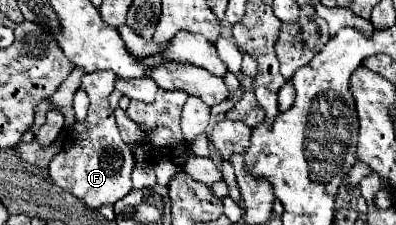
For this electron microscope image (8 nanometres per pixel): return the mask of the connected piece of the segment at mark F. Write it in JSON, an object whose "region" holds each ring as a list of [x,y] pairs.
{"region":[[[109,70],[83,76],[81,86],[91,100],[87,118],[73,124],[63,150],[49,164],[49,176],[53,178],[53,182],[61,188],[67,188],[77,198],[83,198],[89,208],[115,204],[127,192],[131,192],[131,172],[135,168],[135,158],[129,144],[121,138],[115,124],[115,114],[107,102],[109,94],[115,88],[115,80],[117,76]]]}

